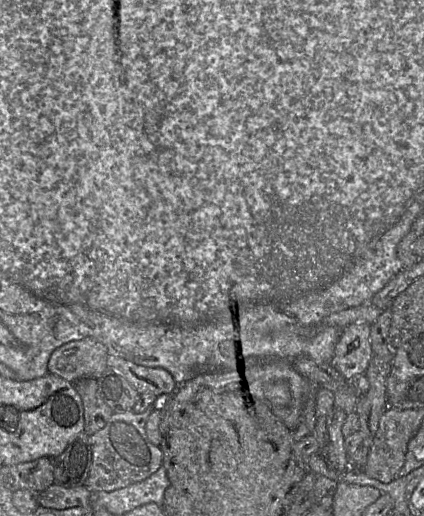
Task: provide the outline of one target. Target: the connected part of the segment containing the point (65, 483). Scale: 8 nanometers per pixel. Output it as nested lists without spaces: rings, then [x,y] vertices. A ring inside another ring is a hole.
[[[80,433],[52,463],[55,484],[67,488],[85,485],[92,464],[89,436]]]

